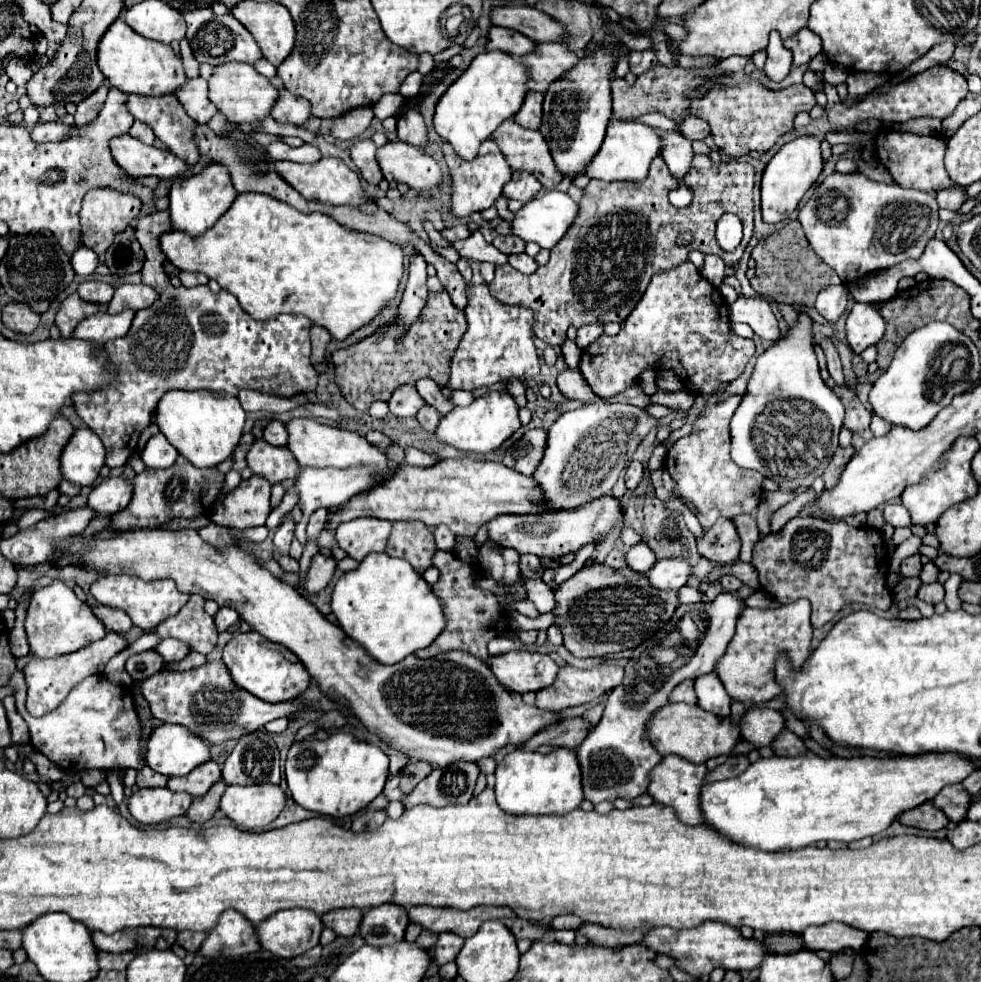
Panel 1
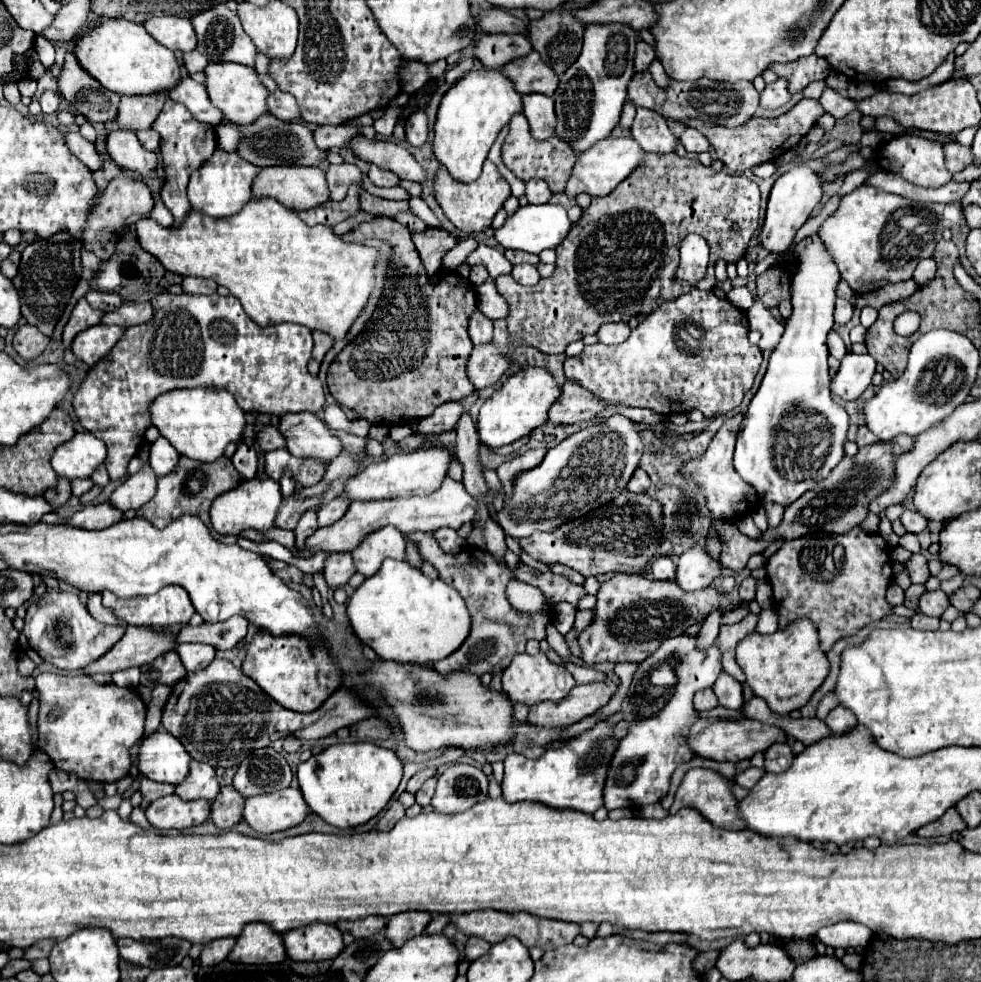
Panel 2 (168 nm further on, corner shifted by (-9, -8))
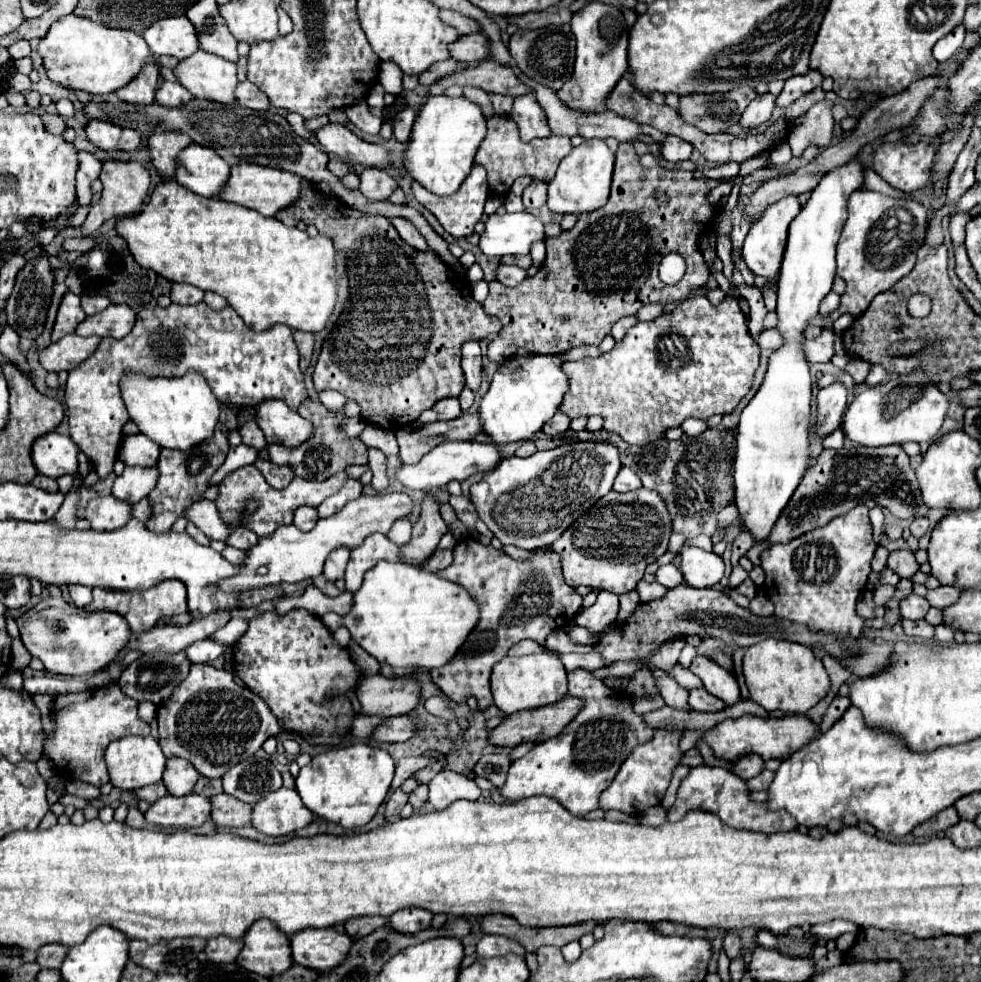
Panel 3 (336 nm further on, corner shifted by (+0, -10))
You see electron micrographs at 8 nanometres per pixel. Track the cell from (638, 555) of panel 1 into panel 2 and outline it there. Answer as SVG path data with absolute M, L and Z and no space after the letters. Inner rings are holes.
M660 556L652 562L650 574L652 574L654 580L672 580L674 570L676 570L676 564L672 562L672 558L670 556Z

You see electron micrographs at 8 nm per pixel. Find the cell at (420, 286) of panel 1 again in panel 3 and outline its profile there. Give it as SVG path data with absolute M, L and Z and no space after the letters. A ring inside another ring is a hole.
M393 218L391 224L397 228L397 232L401 234L401 238L403 238L409 246L413 246L413 248L417 248L417 250L427 250L425 238L417 232L417 228L415 228L409 220L405 220L405 218Z

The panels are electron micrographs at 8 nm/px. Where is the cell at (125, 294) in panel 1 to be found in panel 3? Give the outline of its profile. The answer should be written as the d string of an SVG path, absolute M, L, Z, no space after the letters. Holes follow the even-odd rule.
M111 304L105 312L87 316L77 328L75 332L79 336L111 336L115 340L125 338L131 328L135 324L135 312L129 306L115 306Z

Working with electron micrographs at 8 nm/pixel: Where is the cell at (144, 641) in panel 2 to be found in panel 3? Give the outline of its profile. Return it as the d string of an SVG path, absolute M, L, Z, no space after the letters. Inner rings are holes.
M213 612L205 618L193 618L185 626L157 626L149 632L137 632L131 636L127 650L149 652L181 652L197 640L209 638L215 630L223 628L231 620L231 612Z

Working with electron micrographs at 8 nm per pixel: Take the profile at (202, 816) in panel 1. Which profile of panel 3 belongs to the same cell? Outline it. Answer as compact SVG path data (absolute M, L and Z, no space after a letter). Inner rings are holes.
M227 794L213 796L211 804L213 804L211 818L217 826L221 826L221 828L239 828L239 826L251 824L253 806L241 802L233 796L227 796Z

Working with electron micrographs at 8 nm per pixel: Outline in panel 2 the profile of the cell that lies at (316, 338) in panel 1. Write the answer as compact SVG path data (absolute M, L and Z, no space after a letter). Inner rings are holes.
M314 330L312 336L314 336L314 352L312 352L312 358L310 358L310 362L308 362L308 370L310 370L312 374L318 374L320 364L322 364L322 358L324 358L324 354L332 348L334 340L332 340L326 332L318 332L318 330Z

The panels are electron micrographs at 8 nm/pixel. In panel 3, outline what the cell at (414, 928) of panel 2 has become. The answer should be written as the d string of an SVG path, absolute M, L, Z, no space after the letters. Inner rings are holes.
M403 908L391 914L389 926L397 932L417 934L419 930L429 928L431 920L433 920L433 912L425 912L423 908Z

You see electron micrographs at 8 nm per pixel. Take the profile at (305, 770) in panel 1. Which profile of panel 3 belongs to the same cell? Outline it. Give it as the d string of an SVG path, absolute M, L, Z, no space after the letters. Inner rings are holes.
M355 742L315 756L297 776L297 792L303 804L317 816L345 828L365 826L383 804L395 772L393 758L381 750Z

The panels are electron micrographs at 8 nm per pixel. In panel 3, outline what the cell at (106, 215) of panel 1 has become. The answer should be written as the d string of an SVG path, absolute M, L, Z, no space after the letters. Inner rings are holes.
M107 160L107 162L103 162L101 182L103 182L103 196L101 196L101 202L89 210L89 216L87 216L85 224L81 226L83 236L97 232L101 228L101 224L109 218L121 218L121 216L131 216L131 214L141 212L147 190L149 190L149 170L145 166L141 166L139 162Z

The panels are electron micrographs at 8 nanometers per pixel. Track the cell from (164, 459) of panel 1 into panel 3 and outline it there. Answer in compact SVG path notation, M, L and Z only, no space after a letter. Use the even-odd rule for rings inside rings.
M139 432L123 438L117 458L125 466L153 466L157 464L159 454L161 454L161 446L157 446L151 438Z

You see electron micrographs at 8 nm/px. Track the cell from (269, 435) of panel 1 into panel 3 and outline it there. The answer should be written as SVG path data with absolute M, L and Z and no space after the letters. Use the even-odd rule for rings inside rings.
M251 420L251 422L245 422L245 424L239 428L239 434L241 434L241 438L243 438L243 444L247 444L247 446L253 446L253 448L257 448L257 450L263 450L263 448L267 446L261 430L257 428L257 424L255 424L253 420Z

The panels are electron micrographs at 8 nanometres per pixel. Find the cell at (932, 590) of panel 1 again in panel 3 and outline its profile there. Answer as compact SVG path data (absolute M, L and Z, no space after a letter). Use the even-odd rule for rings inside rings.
M909 594L907 598L901 600L899 610L901 610L901 618L905 620L921 620L929 610L929 602L923 596Z

